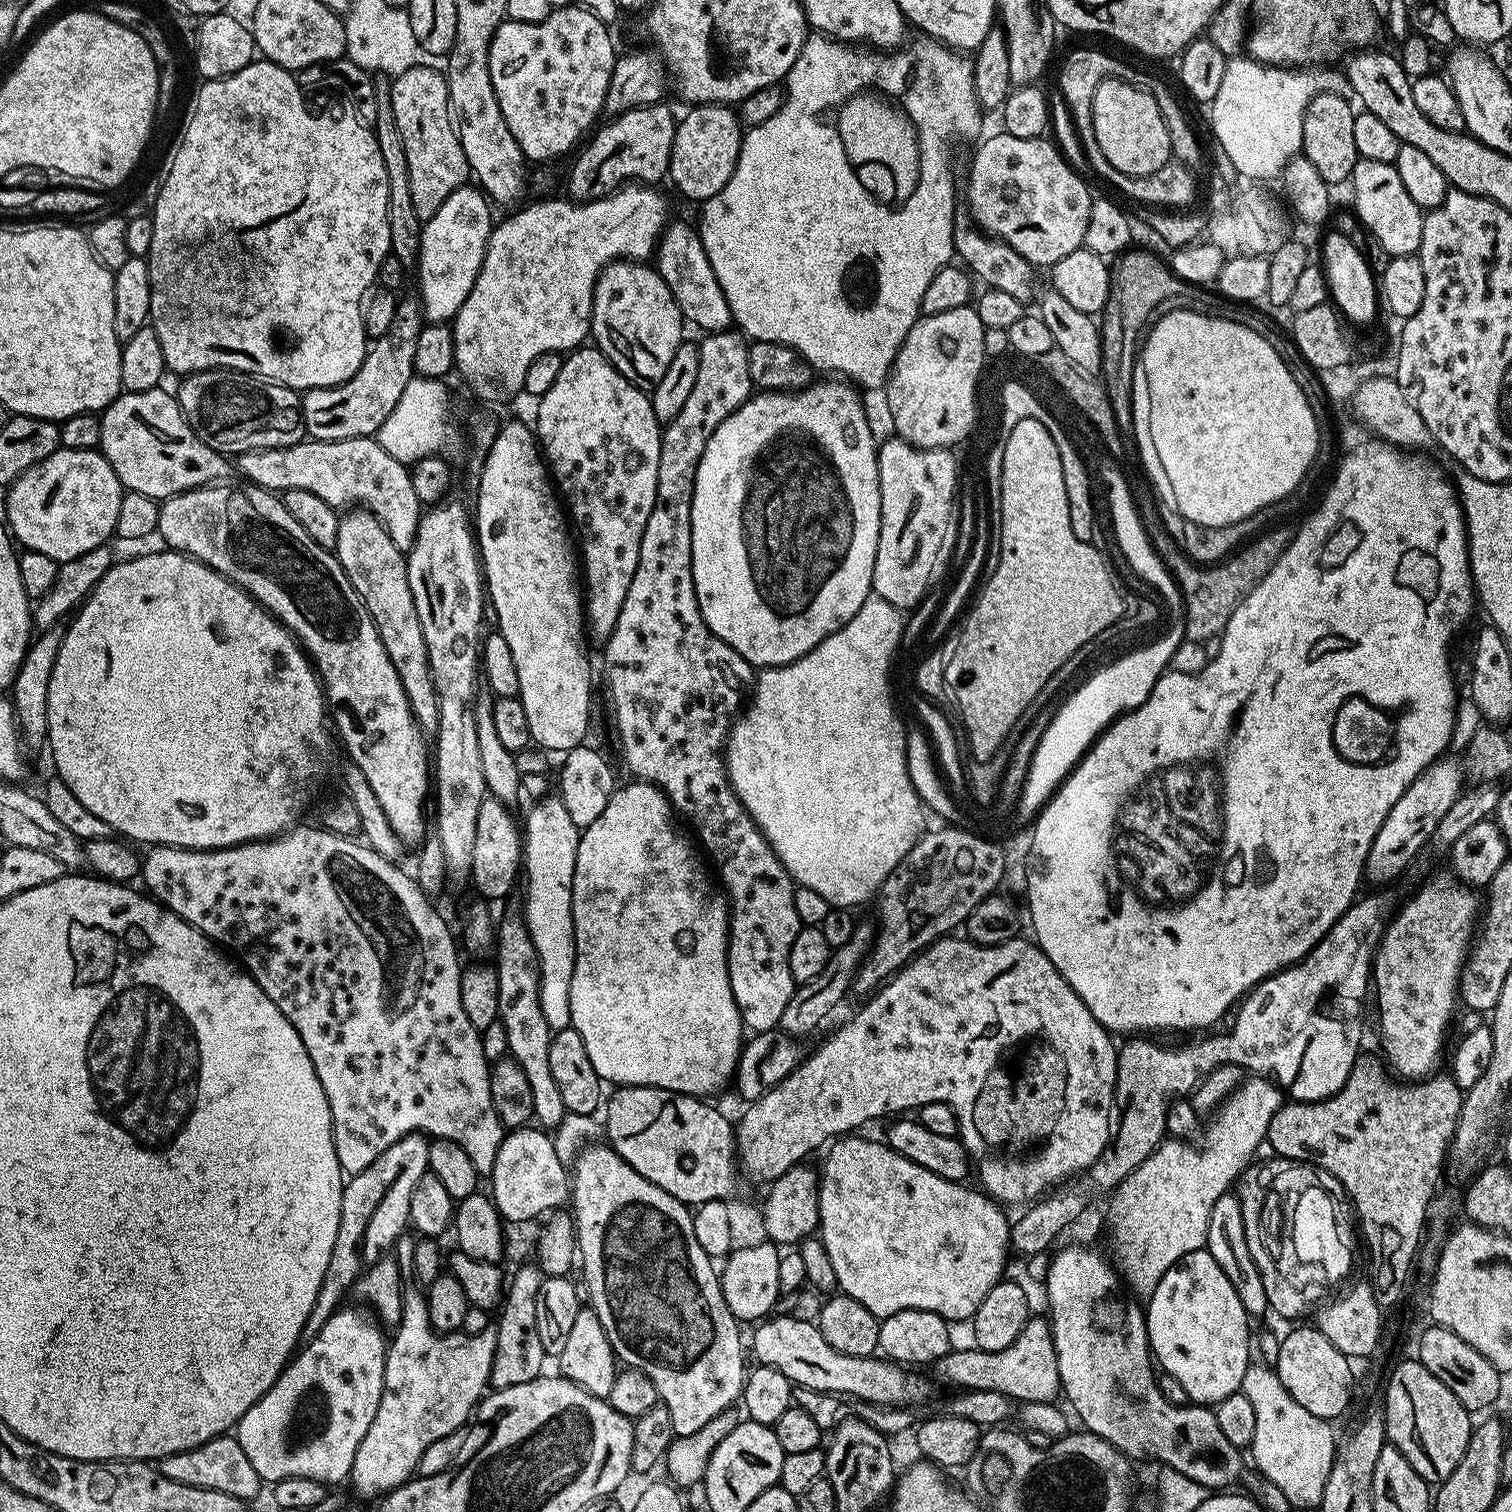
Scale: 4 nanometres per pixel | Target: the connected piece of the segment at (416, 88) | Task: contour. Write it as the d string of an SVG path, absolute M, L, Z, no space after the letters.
M411 68L406 70L406 74L395 77L390 87L394 118L398 122L398 130L402 134L406 150L406 162L410 166L410 198L414 201L414 214L418 214L423 222L436 213L438 206L442 206L442 202L446 202L446 198L450 198L454 190L465 187L467 180L464 179L469 179L470 176L468 159L462 150L453 117L450 115L448 82L440 68Z

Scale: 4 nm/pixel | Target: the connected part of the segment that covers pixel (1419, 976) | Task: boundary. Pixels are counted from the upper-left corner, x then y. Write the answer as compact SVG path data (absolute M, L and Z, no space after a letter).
M1451 874L1426 881L1395 909L1376 948L1370 984L1373 989L1376 987L1380 1048L1387 1067L1405 1081L1425 1079L1439 1069L1436 1067L1440 1064L1444 1035L1458 1005L1460 976L1468 962L1482 912L1481 897L1479 900L1472 892L1475 891L1469 885Z

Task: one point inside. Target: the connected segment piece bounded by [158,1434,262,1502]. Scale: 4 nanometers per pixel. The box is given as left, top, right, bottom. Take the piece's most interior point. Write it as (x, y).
(220, 1464)

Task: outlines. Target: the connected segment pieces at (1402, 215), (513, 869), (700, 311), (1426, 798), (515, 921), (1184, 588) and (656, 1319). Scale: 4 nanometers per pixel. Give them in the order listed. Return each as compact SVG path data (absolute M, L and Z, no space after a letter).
M1357 159L1350 177L1352 196L1356 199L1354 211L1360 217L1360 223L1388 251L1389 257L1411 256L1419 253L1420 239L1425 213L1406 194L1406 186L1402 186L1402 178L1398 178L1395 164Z
M485 798L478 809L478 826L474 830L474 862L472 863L472 875L470 884L473 884L481 892L483 899L488 902L500 900L512 892L512 887L517 887L518 877L522 872L522 832L518 827L518 820L511 816L509 805L503 804L495 798Z
M676 219L669 223L656 244L654 267L666 286L670 286L670 294L674 294L678 310L691 327L693 324L701 328L704 334L727 332L733 327L732 311L726 302L726 294L722 294L722 286L718 286L714 266L710 266L710 258L706 258L706 246L702 246L700 233L693 225L691 228L686 221Z
M1445 754L1426 766L1426 770L1422 770L1422 774L1418 774L1418 778L1406 786L1406 794L1394 802L1394 810L1390 810L1386 822L1382 822L1368 851L1368 861L1364 864L1365 877L1376 884L1384 884L1394 879L1415 856L1419 857L1422 850L1428 847L1428 840L1438 822L1442 822L1442 817L1460 797L1465 784L1466 773L1459 755Z
M519 915L499 921L494 932L494 967L498 978L498 1010L500 1022L506 1028L506 1042L511 1059L522 1066L526 1082L530 1082L530 1095L534 1097L532 1115L535 1123L544 1130L555 1130L565 1114L562 1094L550 1074L550 1042L553 1030L546 1026L540 1001L540 967L534 942L530 942L528 927Z
M1144 482L1133 483L1131 492L1136 512L1151 540L1152 548L1171 573L1183 596L1182 623L1185 637L1203 642L1208 638L1221 635L1230 614L1234 614L1234 610L1248 595L1248 591L1268 573L1273 562L1284 553L1290 539L1290 532L1284 528L1276 528L1273 532L1265 531L1251 542L1245 543L1239 551L1227 557L1223 562L1215 566L1197 566L1176 547L1176 543L1168 537L1168 531L1161 524L1158 513L1149 507L1154 500L1149 485Z
M596 1144L584 1148L570 1168L570 1183L572 1202L570 1215L576 1225L576 1243L578 1245L578 1260L584 1263L584 1284L588 1287L590 1306L598 1314L598 1322L602 1322L602 1330L606 1330L606 1338L610 1342L616 1359L621 1365L637 1368L650 1382L654 1382L659 1403L670 1410L670 1422L672 1431L677 1437L694 1434L696 1430L705 1426L712 1418L718 1417L723 1411L731 1409L741 1399L744 1382L746 1379L746 1367L744 1368L744 1352L746 1356L746 1344L740 1341L740 1328L737 1318L731 1313L730 1306L726 1304L723 1296L723 1288L720 1285L717 1265L714 1266L713 1257L708 1256L695 1238L693 1213L689 1205L684 1204L678 1198L666 1194L654 1182L642 1178L638 1170L634 1170L621 1158L611 1146Z

